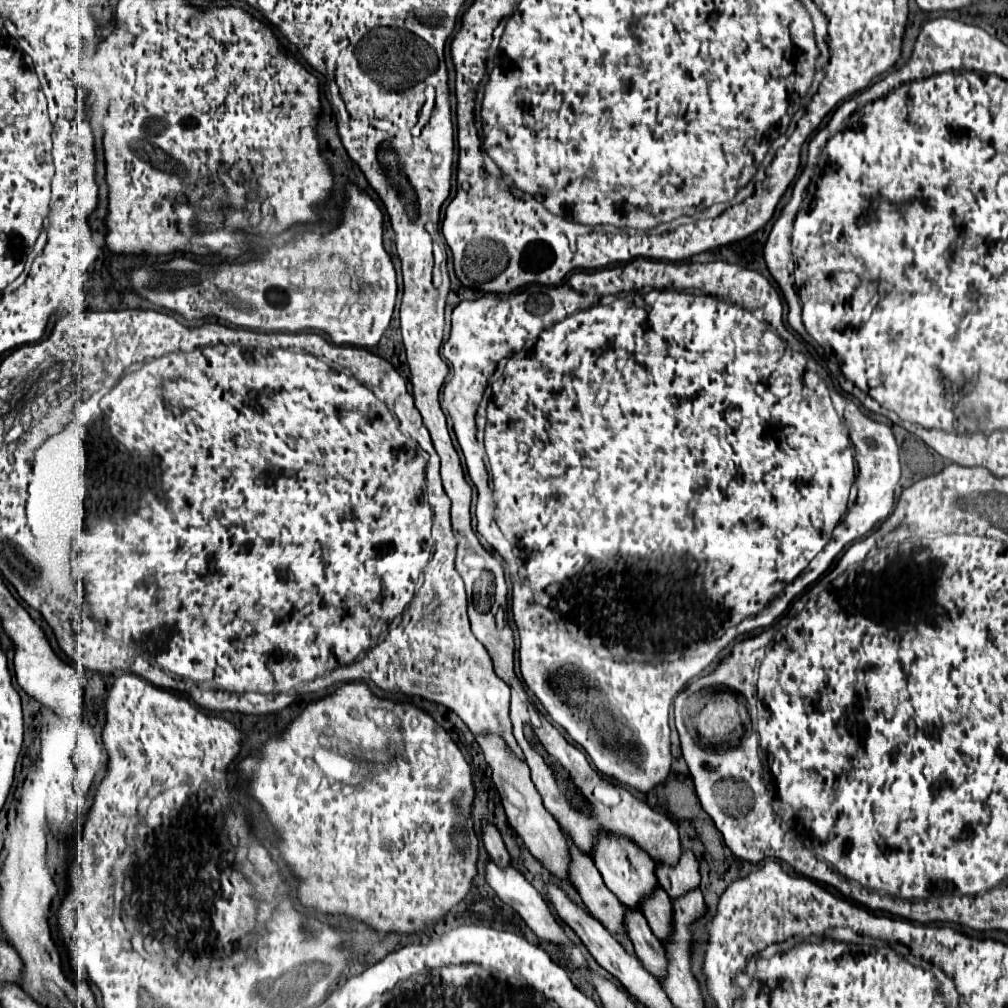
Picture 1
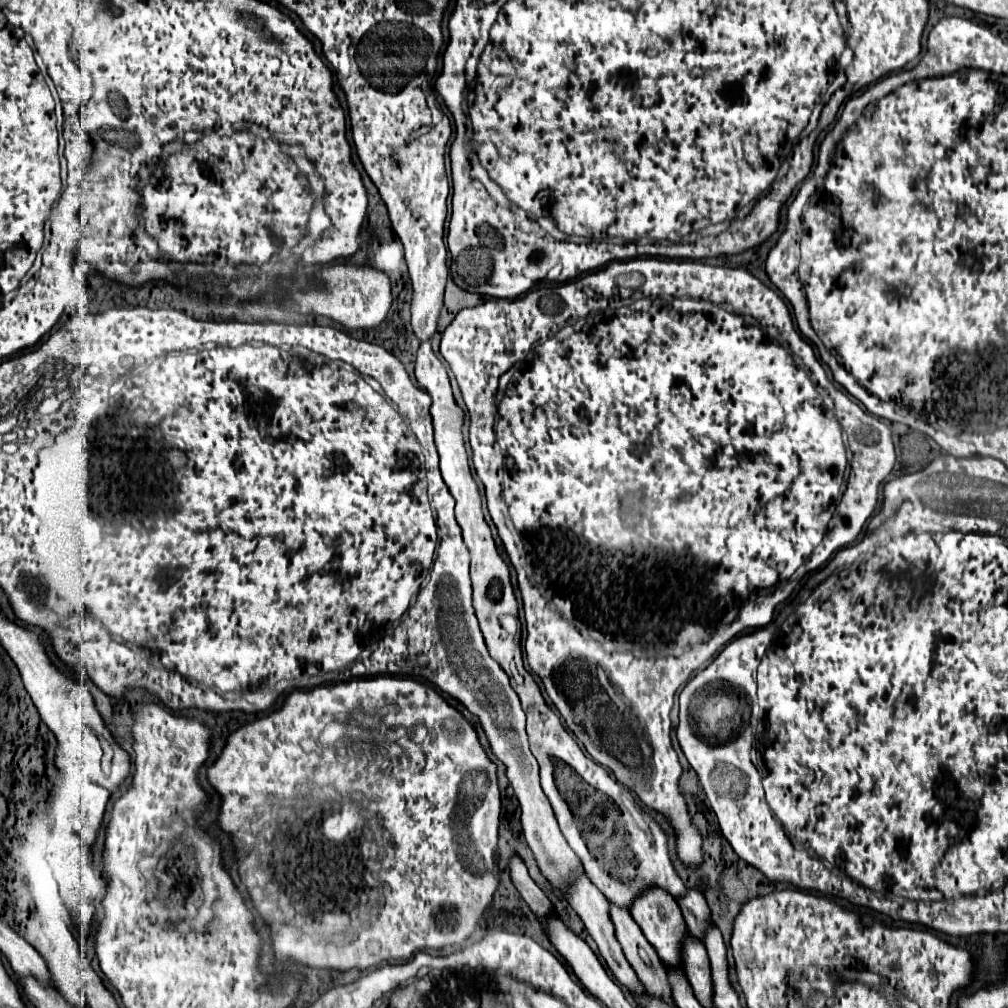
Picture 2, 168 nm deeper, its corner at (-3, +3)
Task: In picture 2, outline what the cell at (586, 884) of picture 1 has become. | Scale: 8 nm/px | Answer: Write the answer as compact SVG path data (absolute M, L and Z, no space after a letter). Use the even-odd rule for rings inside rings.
M608 901L610 919L614 923L616 939L624 951L624 957L640 977L640 981L646 985L646 989L666 1001L672 1003L670 997L670 985L666 979L666 967L662 965L660 957L656 955L654 947L644 939L644 933L640 931L638 923L632 919L628 909L616 907Z

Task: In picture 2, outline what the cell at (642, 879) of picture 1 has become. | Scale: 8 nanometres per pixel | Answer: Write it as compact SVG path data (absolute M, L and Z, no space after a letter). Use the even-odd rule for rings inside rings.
M662 887L640 889L638 895L634 897L632 905L630 905L630 915L640 925L642 933L646 935L650 945L656 949L662 963L680 965L680 947L682 947L682 939L688 933L688 929L684 927L686 923L684 923L684 919L680 915L680 907L676 905L674 897L668 891L664 891Z

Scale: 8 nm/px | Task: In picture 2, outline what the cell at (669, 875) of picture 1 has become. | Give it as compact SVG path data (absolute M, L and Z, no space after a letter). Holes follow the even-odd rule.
M686 889L686 893L680 895L680 899L676 899L676 903L678 903L692 935L702 939L704 925L710 921L710 909L706 905L704 895L698 889Z

